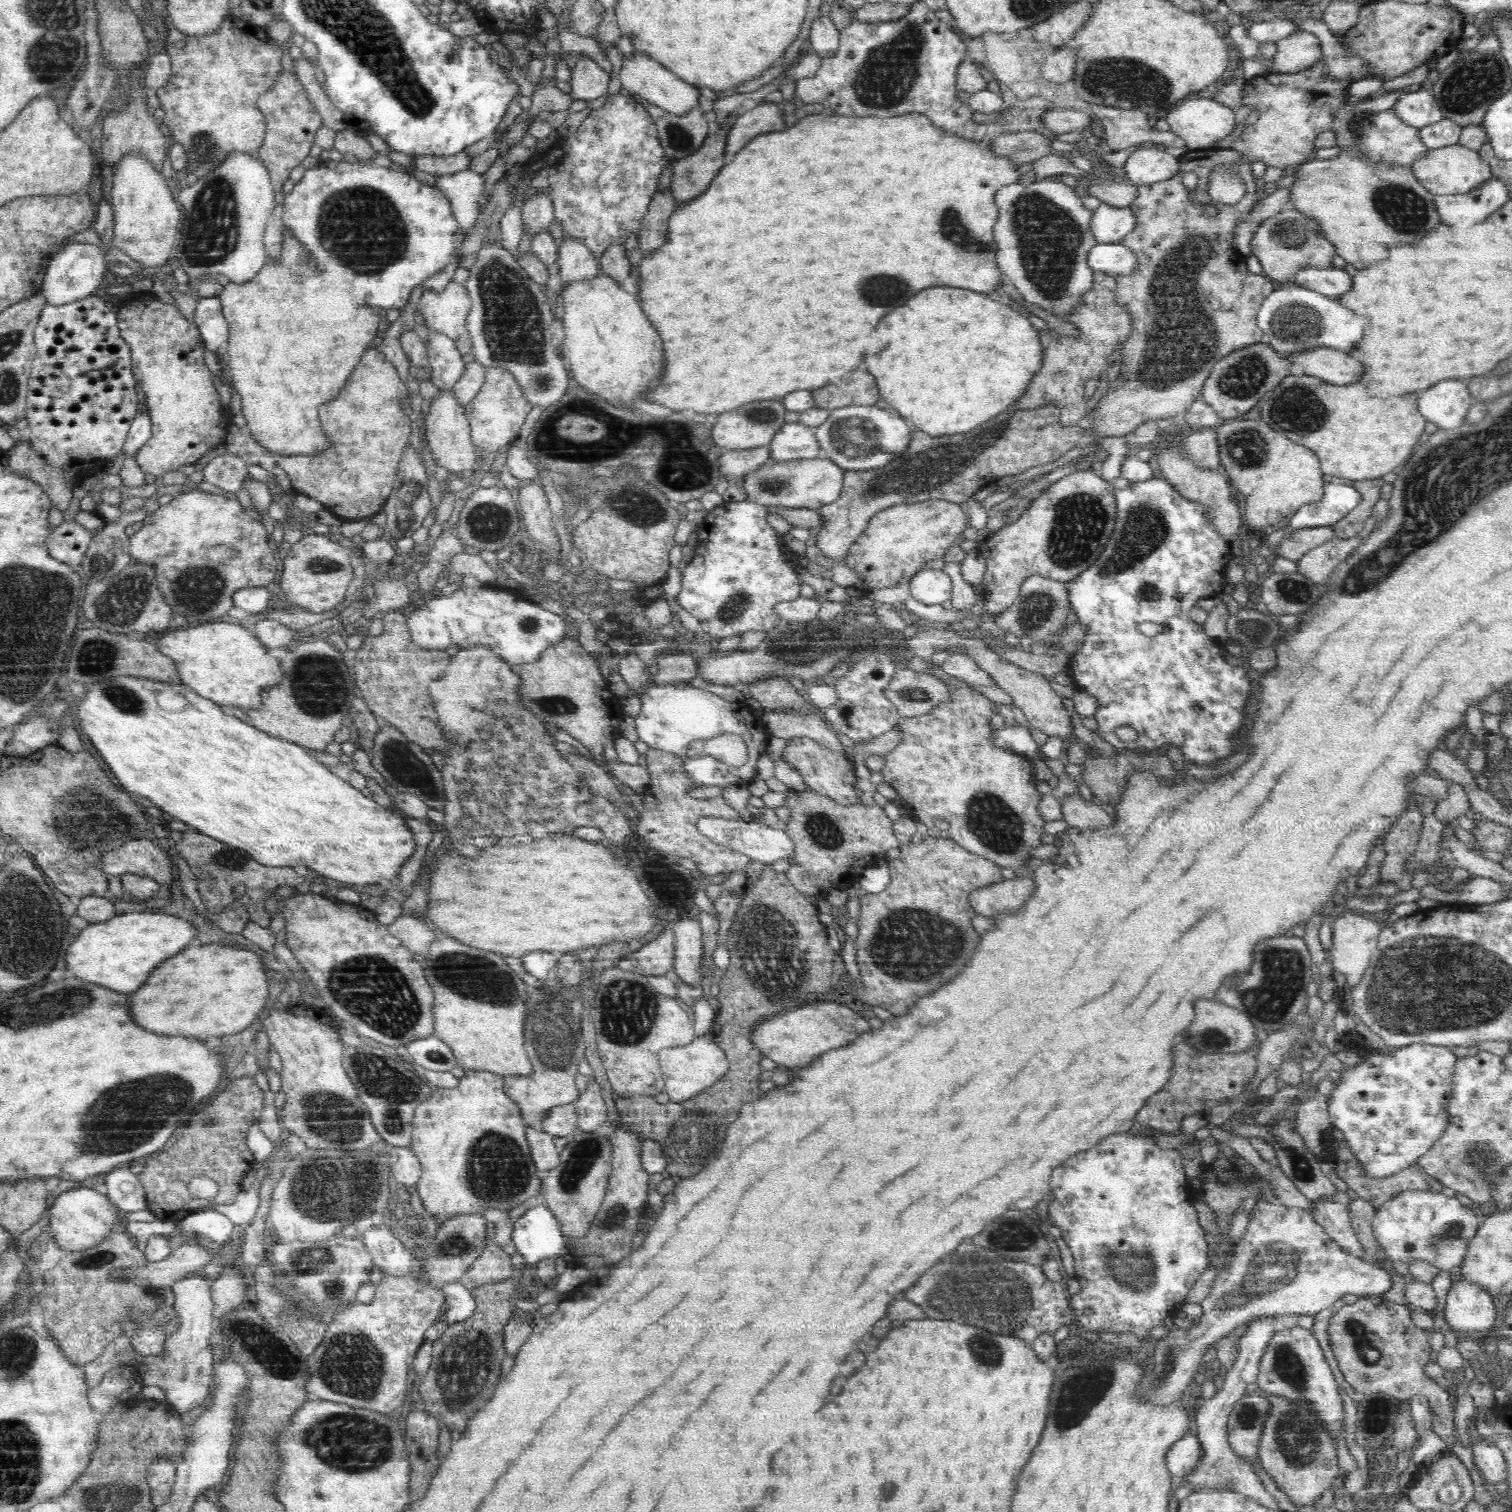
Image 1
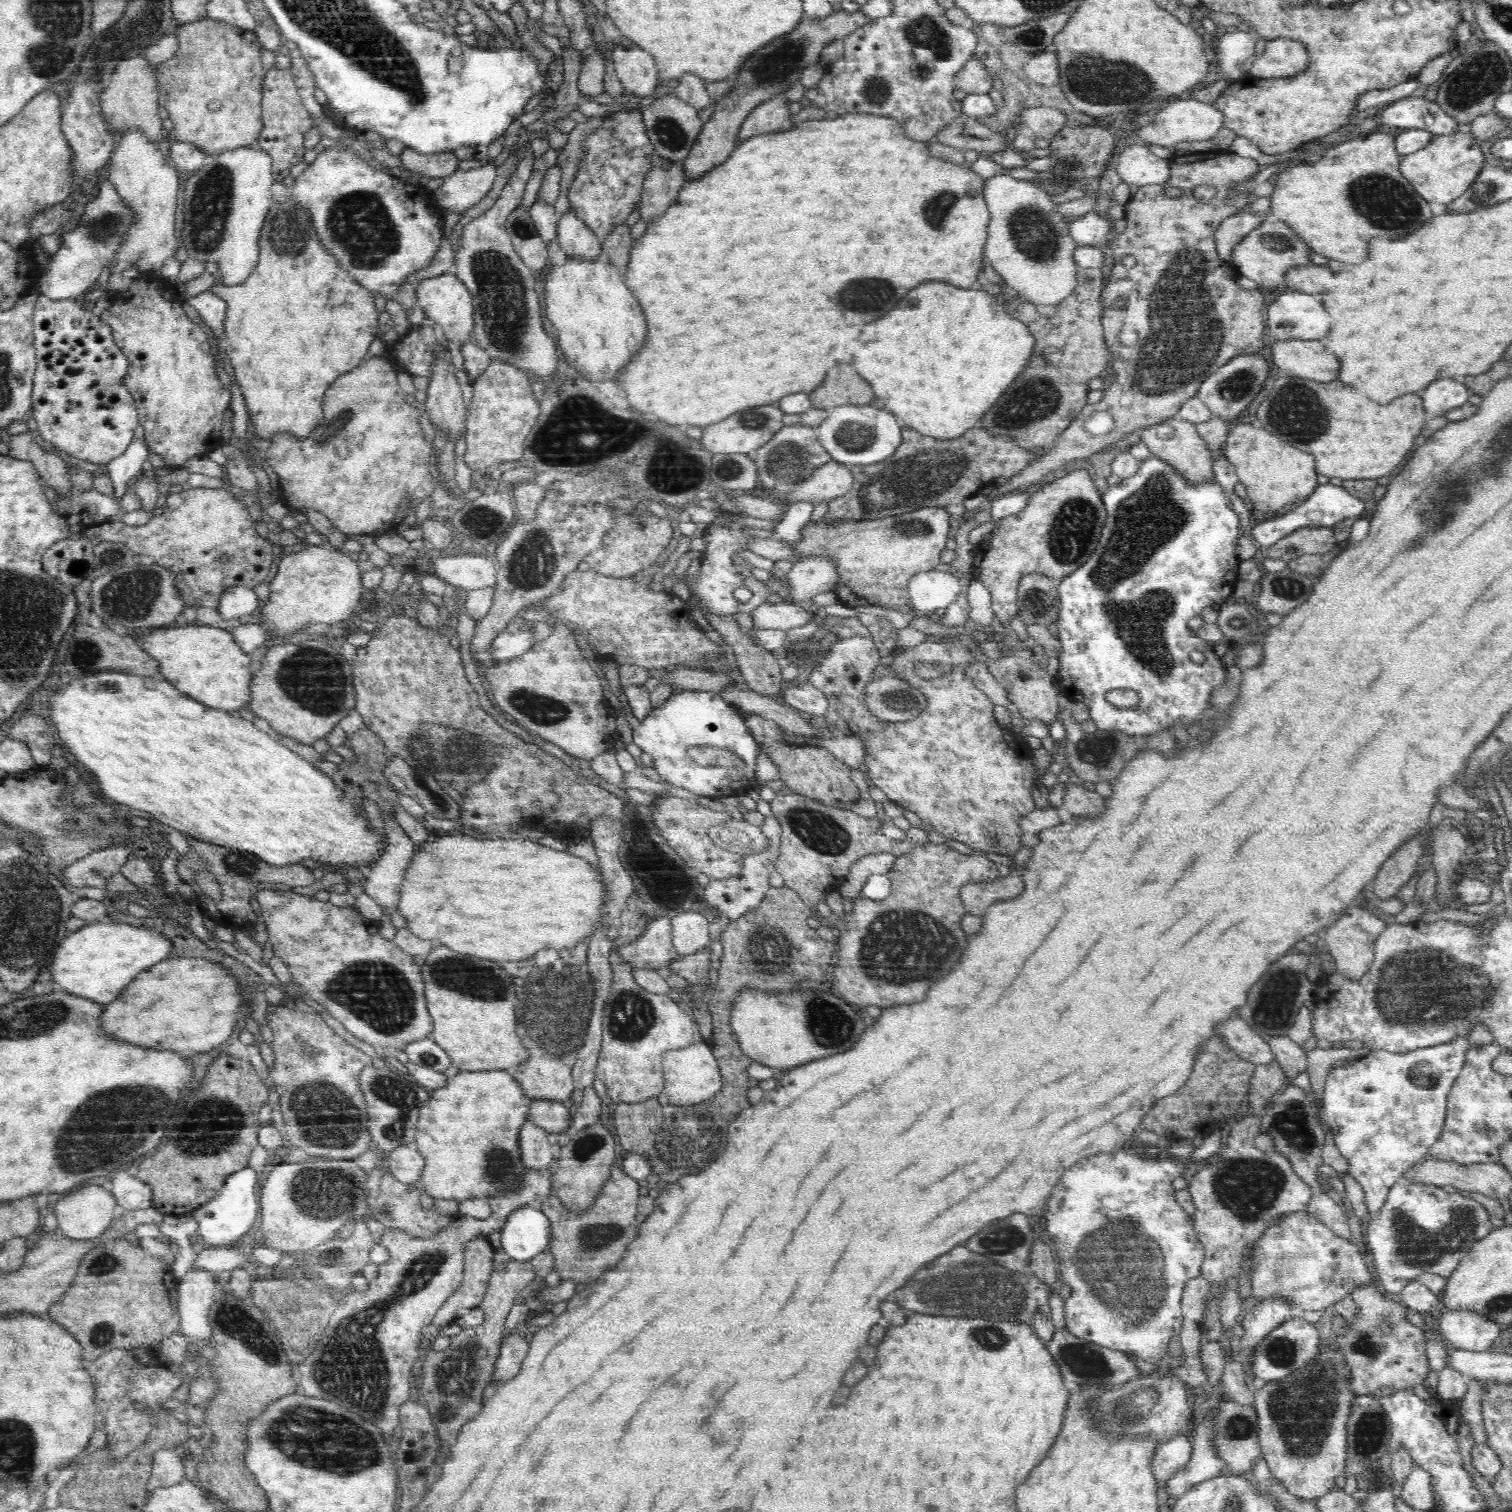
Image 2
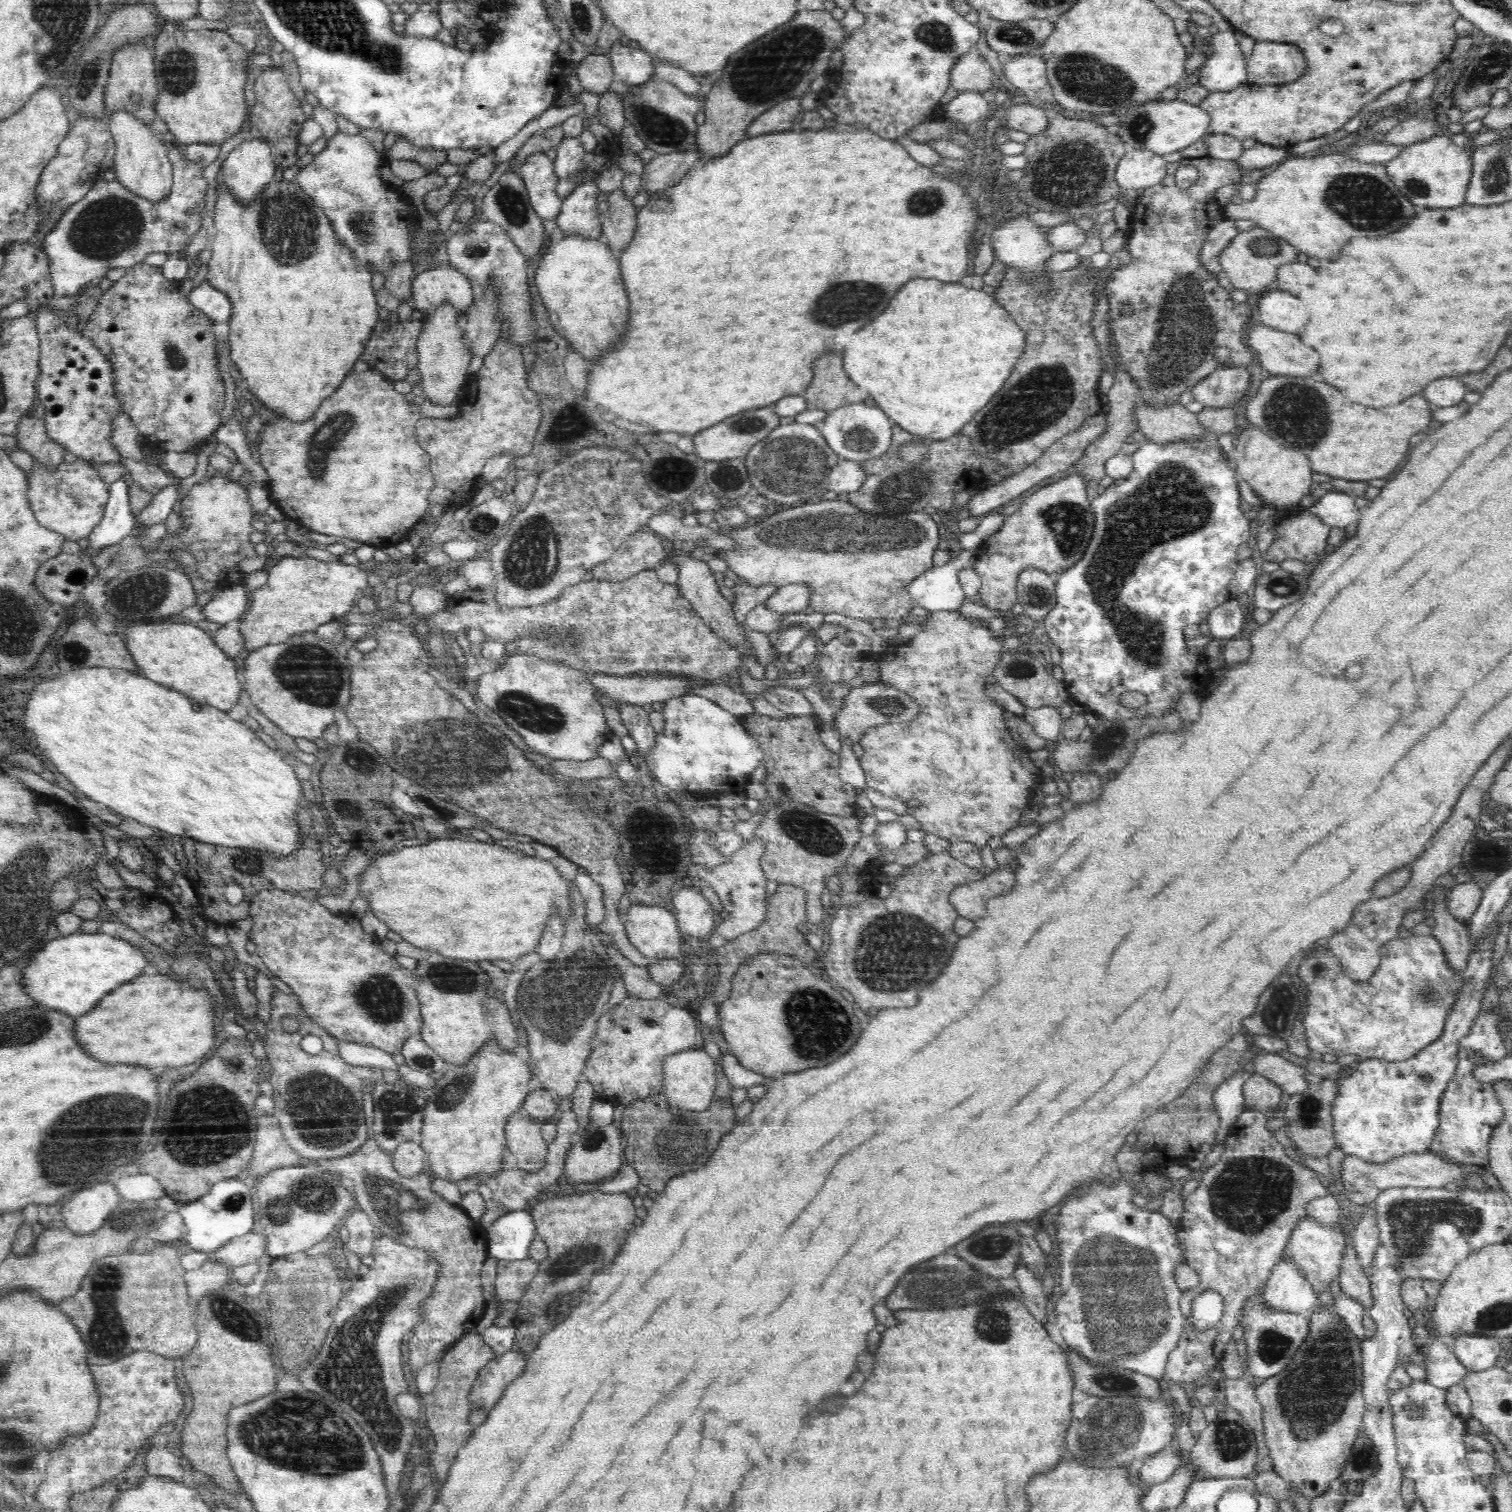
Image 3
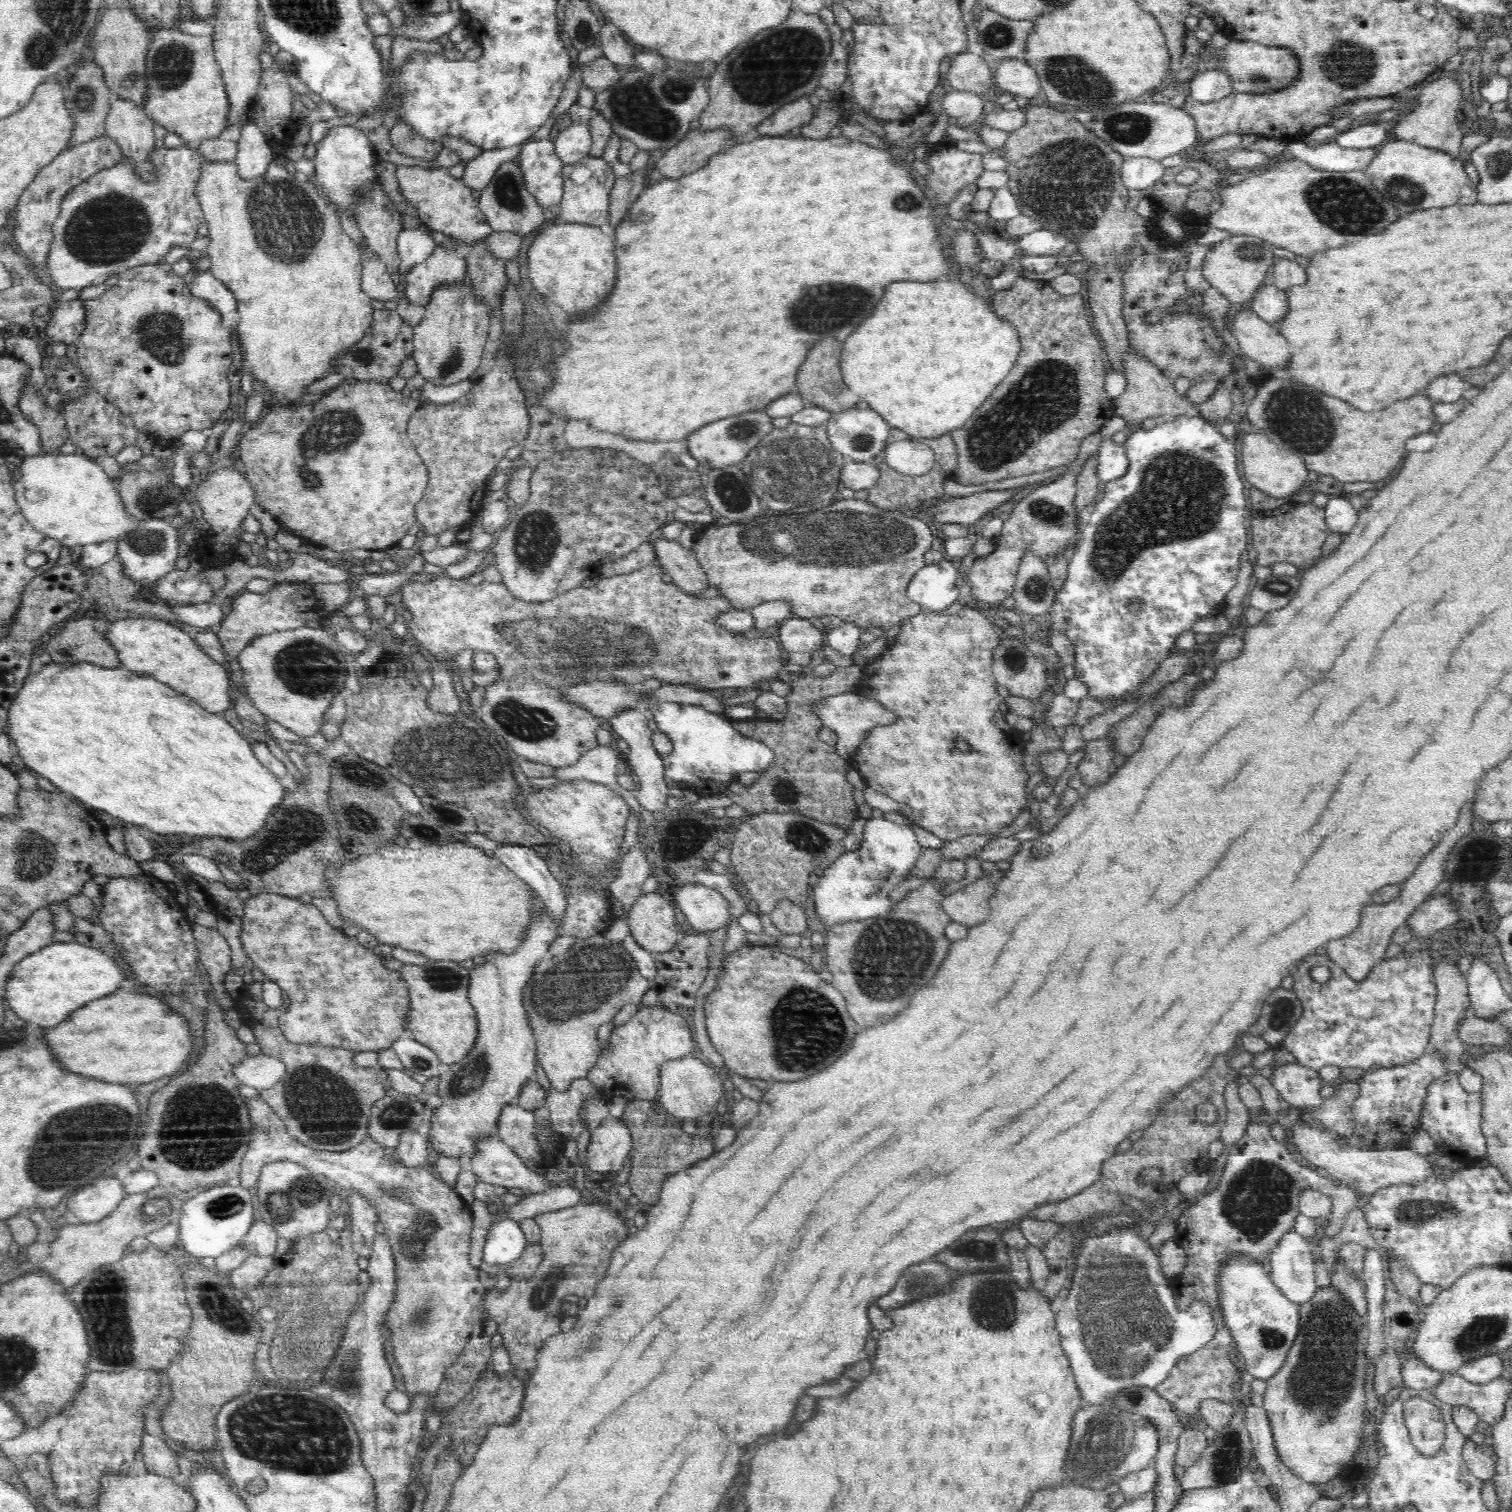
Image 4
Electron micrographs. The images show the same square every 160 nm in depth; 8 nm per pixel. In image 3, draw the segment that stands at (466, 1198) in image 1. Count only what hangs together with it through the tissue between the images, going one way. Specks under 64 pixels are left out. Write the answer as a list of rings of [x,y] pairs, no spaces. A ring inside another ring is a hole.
[[[488,1043],[487,1046],[484,1046],[474,1058],[468,1060],[467,1063],[461,1065],[453,1065],[449,1071],[442,1075],[442,1078],[436,1080],[435,1086],[431,1088],[427,1094],[427,1103],[424,1107],[424,1120],[422,1126],[421,1137],[419,1139],[422,1148],[426,1151],[426,1154],[430,1154],[427,1156],[427,1164],[430,1164],[430,1174],[433,1177],[440,1177],[442,1179],[450,1180],[450,1181],[459,1181],[463,1178],[468,1177],[476,1177],[476,1179],[490,1178],[495,1176],[497,1172],[500,1172],[502,1168],[504,1168],[504,1146],[506,1144],[505,1139],[505,1128],[507,1126],[507,1119],[510,1116],[519,1112],[519,1108],[521,1104],[524,1102],[524,1099],[527,1098],[528,1093],[530,1093],[530,1088],[528,1084],[530,1084],[530,1080],[532,1080],[532,1071],[529,1070],[528,1059],[521,1052],[521,1050],[514,1051],[504,1051],[502,1047],[500,1047],[500,1043]]]

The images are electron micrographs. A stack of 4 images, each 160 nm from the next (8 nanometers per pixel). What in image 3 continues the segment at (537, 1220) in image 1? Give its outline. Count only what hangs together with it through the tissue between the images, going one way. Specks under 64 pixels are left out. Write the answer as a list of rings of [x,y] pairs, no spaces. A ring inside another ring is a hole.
[[[528,1209],[503,1214],[487,1229],[488,1255],[496,1260],[524,1260],[536,1237],[536,1225]]]

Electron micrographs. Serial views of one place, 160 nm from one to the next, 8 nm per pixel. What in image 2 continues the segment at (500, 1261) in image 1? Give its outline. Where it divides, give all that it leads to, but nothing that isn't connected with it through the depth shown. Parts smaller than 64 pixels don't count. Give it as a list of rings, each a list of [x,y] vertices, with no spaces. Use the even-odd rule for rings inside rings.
[[[487,1236],[476,1237],[468,1246],[464,1248],[464,1264],[463,1264],[463,1280],[460,1288],[454,1291],[439,1308],[439,1311],[432,1319],[432,1326],[434,1328],[446,1328],[456,1320],[456,1314],[460,1308],[476,1308],[480,1307],[484,1294],[488,1290],[489,1280],[491,1279],[492,1272],[495,1271],[494,1266],[496,1262],[493,1261],[495,1251],[489,1242]]]

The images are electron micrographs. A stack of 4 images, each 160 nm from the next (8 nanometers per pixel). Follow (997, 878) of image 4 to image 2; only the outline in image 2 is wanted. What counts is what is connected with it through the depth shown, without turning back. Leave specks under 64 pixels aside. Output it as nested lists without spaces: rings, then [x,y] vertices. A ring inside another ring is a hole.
[[[1009,874],[984,884],[966,884],[960,887],[959,895],[967,913],[982,917],[991,904],[1016,899],[1023,890],[1023,879]]]

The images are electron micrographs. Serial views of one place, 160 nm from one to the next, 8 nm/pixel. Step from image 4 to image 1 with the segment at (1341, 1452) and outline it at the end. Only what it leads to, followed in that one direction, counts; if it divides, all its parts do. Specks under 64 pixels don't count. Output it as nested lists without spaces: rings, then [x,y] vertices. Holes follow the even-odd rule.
[[[1265,1394],[1271,1405],[1263,1422],[1263,1431],[1257,1455],[1266,1475],[1271,1476],[1290,1502],[1296,1507],[1308,1507],[1320,1501],[1331,1485],[1338,1484],[1338,1454],[1336,1442],[1326,1431],[1316,1413],[1299,1399],[1276,1398]],[[1300,1408],[1300,1410],[1298,1410]]]

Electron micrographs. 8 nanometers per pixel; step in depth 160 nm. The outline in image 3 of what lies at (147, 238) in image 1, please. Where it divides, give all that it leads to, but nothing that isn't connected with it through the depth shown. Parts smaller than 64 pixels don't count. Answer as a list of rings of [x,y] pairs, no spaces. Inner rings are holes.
[[[126,111],[108,114],[106,124],[111,129],[116,154],[113,169],[118,179],[128,191],[148,201],[162,200],[172,188],[172,167],[167,157],[164,142],[149,125],[145,125]]]

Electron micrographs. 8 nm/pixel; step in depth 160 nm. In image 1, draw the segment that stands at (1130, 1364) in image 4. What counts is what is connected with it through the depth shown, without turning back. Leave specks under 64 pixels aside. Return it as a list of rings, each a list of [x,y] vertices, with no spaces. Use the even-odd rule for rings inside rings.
[[[1137,1131],[1122,1132],[1108,1136],[1094,1148],[1087,1149],[1088,1152],[1080,1152],[1072,1158],[1068,1158],[1062,1166],[1058,1166],[1052,1172],[1050,1190],[1054,1194],[1052,1202],[1048,1203],[1048,1219],[1052,1225],[1060,1229],[1062,1240],[1070,1247],[1074,1257],[1074,1279],[1080,1283],[1082,1290],[1072,1296],[1072,1310],[1075,1323],[1080,1323],[1082,1328],[1094,1332],[1094,1334],[1134,1334],[1140,1341],[1152,1339],[1149,1335],[1152,1328],[1163,1326],[1166,1318],[1172,1318],[1181,1310],[1185,1304],[1185,1297],[1191,1292],[1192,1286],[1200,1279],[1200,1276],[1207,1270],[1209,1262],[1208,1243],[1205,1240],[1203,1226],[1199,1222],[1199,1214],[1196,1208],[1190,1204],[1190,1194],[1184,1188],[1190,1187],[1186,1182],[1186,1171],[1182,1164],[1182,1155],[1176,1149],[1162,1149],[1156,1143],[1153,1135],[1143,1136]]]

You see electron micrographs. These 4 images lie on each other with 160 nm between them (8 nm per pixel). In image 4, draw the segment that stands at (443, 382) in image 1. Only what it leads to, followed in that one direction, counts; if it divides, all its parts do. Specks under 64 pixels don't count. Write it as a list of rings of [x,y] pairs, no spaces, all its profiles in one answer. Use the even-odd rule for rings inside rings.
[[[374,309],[371,327],[363,338],[350,348],[350,352],[339,360],[339,367],[336,367],[332,374],[342,374],[345,381],[355,379],[389,384],[398,374],[402,360],[413,356],[413,334],[412,326],[408,325],[396,311]]]

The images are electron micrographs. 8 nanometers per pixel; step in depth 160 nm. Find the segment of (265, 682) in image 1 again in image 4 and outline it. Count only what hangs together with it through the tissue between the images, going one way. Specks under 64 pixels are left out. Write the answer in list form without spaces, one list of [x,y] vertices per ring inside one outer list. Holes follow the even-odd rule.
[[[118,620],[110,628],[103,630],[104,636],[116,649],[119,662],[132,672],[154,677],[156,680],[167,684],[176,692],[195,700],[208,712],[220,713],[227,710],[232,704],[228,696],[230,678],[224,666],[214,662],[194,642],[193,636],[182,629],[172,626],[166,620]]]

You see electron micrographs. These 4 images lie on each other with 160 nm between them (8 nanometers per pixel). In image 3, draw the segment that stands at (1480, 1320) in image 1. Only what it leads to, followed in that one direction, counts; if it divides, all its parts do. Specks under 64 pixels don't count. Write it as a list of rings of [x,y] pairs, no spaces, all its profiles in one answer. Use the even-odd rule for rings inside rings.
[[[1462,1332],[1452,1338],[1451,1342],[1458,1361],[1472,1373],[1496,1366],[1496,1361],[1501,1356],[1501,1340],[1497,1338]]]

